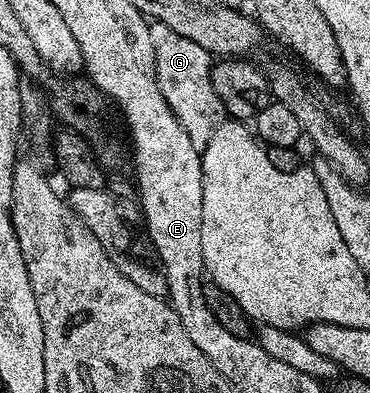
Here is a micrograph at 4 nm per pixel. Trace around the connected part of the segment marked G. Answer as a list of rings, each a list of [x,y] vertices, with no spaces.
[[[163,23],[151,24],[150,37],[153,41],[155,78],[167,105],[173,110],[179,124],[189,134],[190,142],[202,149],[212,136],[213,130],[226,119],[226,105],[213,90],[210,67],[213,57],[197,42],[184,38]]]

